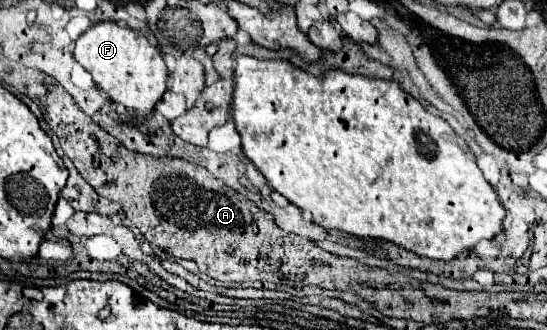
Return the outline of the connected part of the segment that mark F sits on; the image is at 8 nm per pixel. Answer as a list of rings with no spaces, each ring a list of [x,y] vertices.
[[[98,23],[76,39],[74,59],[92,75],[94,83],[110,95],[118,105],[124,105],[136,119],[144,119],[154,111],[154,105],[166,91],[168,69],[158,47],[134,29],[116,23]]]

